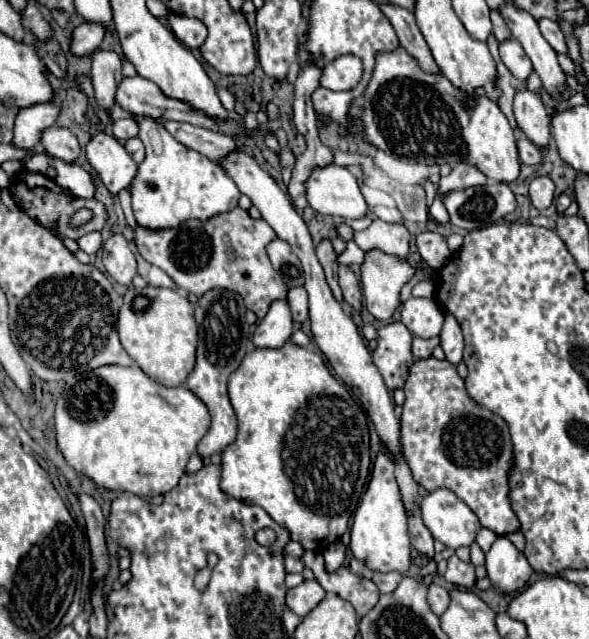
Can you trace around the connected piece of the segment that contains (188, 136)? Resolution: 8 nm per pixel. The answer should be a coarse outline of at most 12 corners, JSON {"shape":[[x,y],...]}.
{"shape":[[155,119],[179,143],[219,161],[233,137],[191,123]]}

